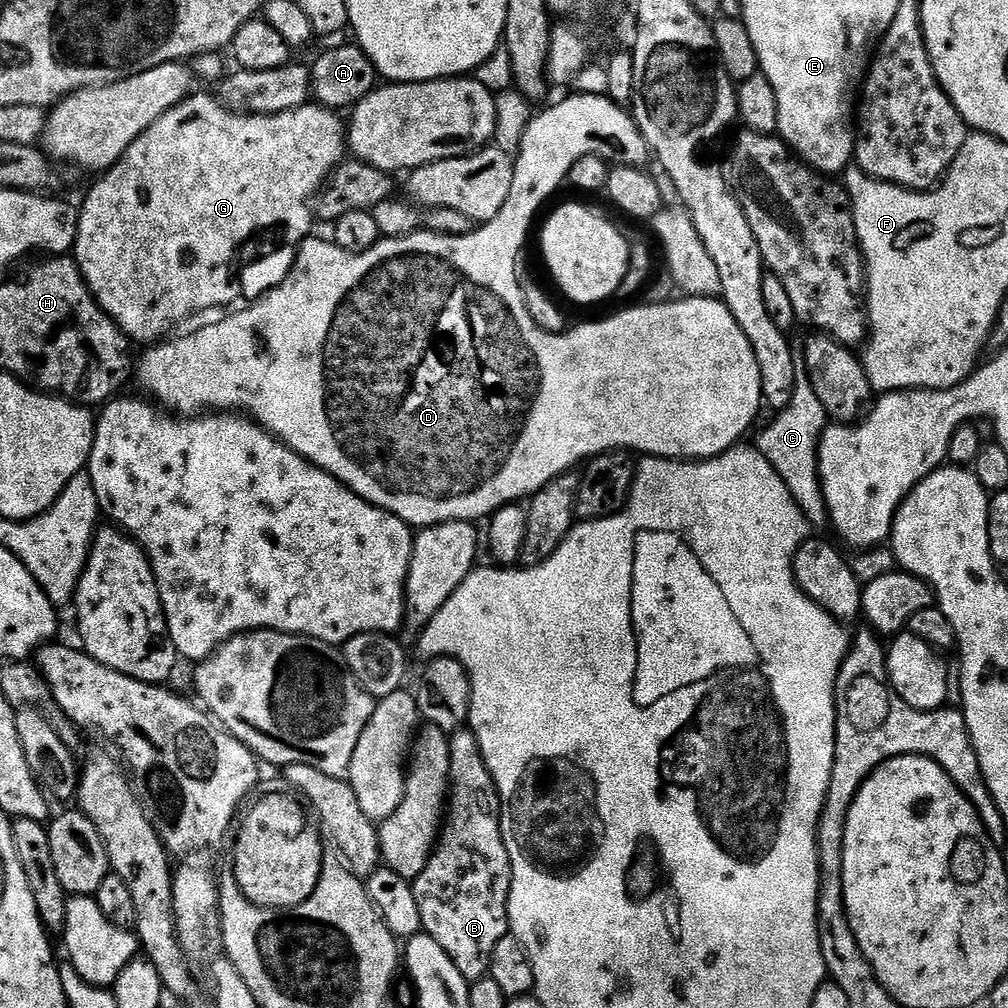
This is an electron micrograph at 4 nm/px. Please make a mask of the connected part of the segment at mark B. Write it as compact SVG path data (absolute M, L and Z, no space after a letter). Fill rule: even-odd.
M465 726L451 733L448 741L450 742L450 778L448 779L450 795L446 805L446 823L443 825L440 838L432 850L430 862L426 862L426 870L422 870L422 874L418 874L418 878L411 881L411 885L414 890L414 898L418 898L418 914L422 914L423 931L430 938L434 938L434 942L438 942L438 946L442 946L442 950L446 950L446 954L452 959L454 966L458 966L458 970L464 975L465 980L471 982L485 979L488 976L488 967L492 961L494 946L498 946L498 942L502 942L502 938L509 935L508 899L512 889L512 863L500 829L500 792L486 766L486 758L482 754L482 746L478 746L478 738L472 733L471 727Z

